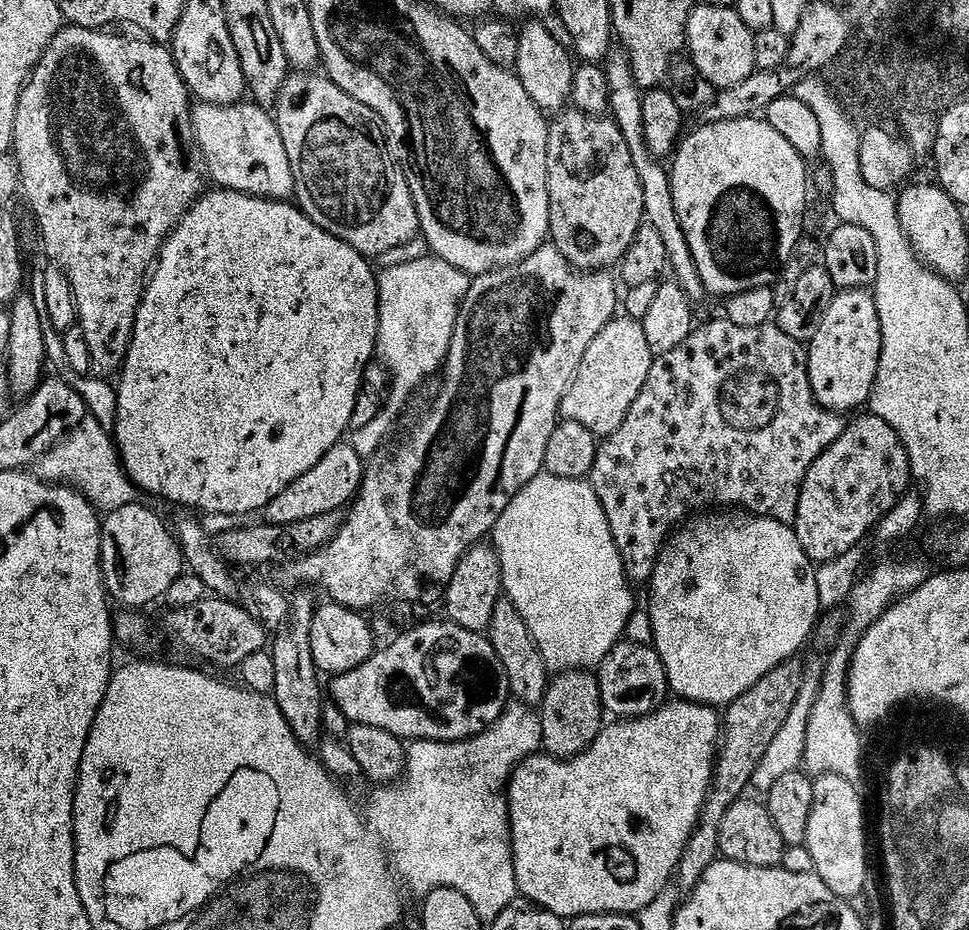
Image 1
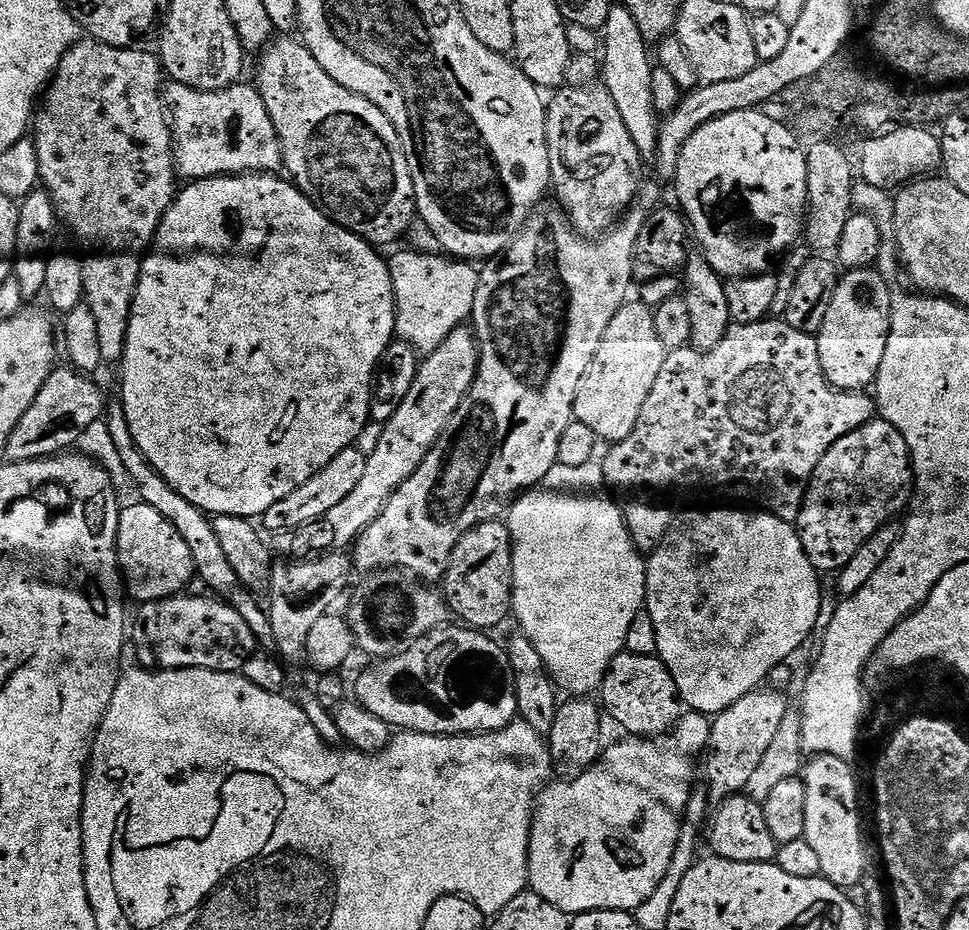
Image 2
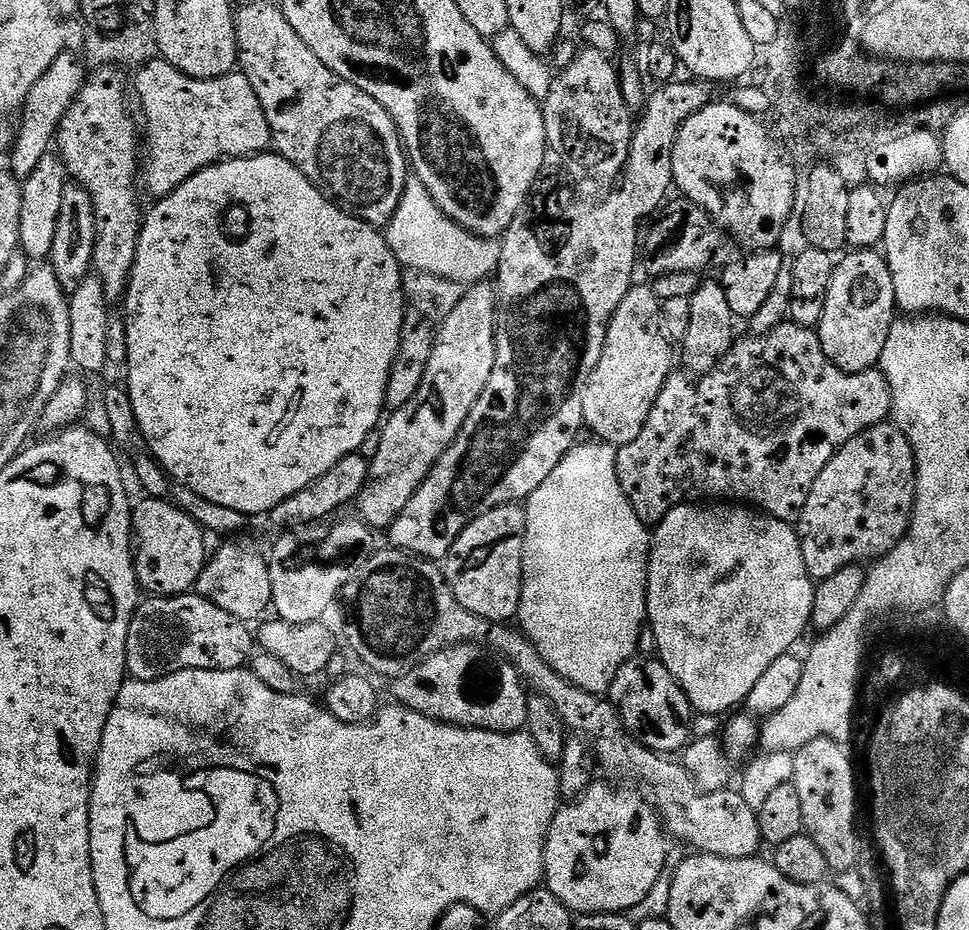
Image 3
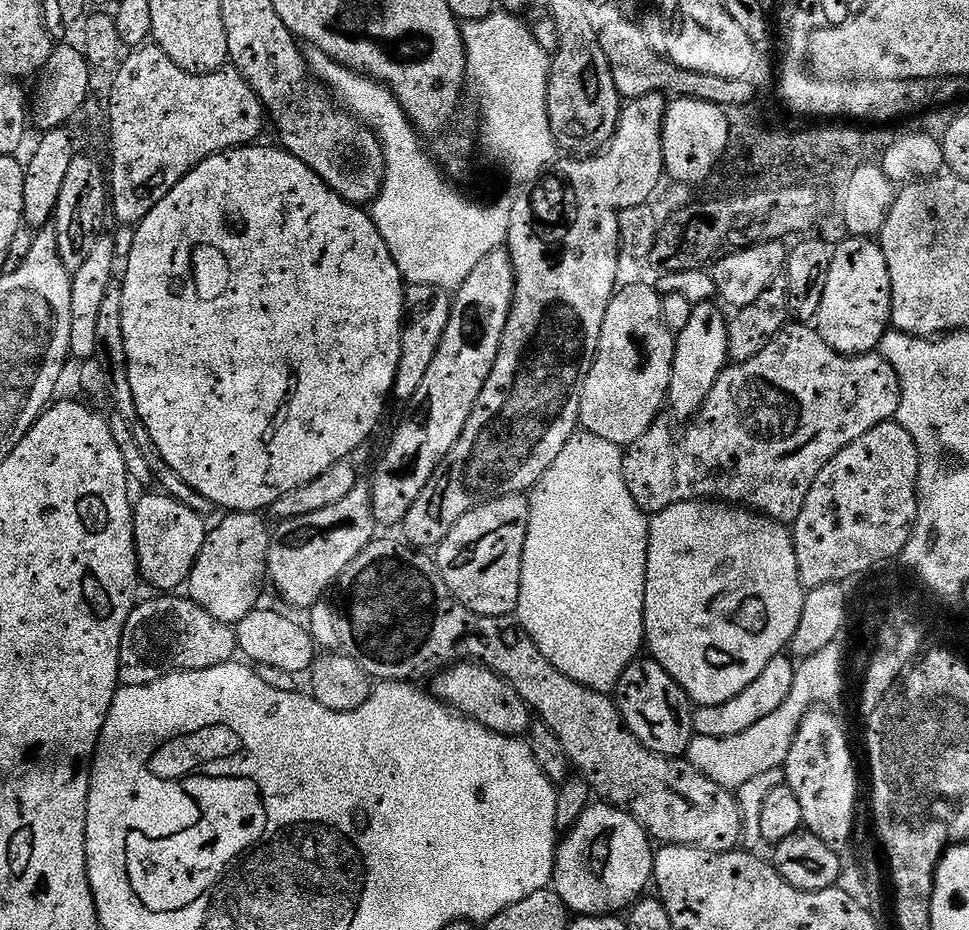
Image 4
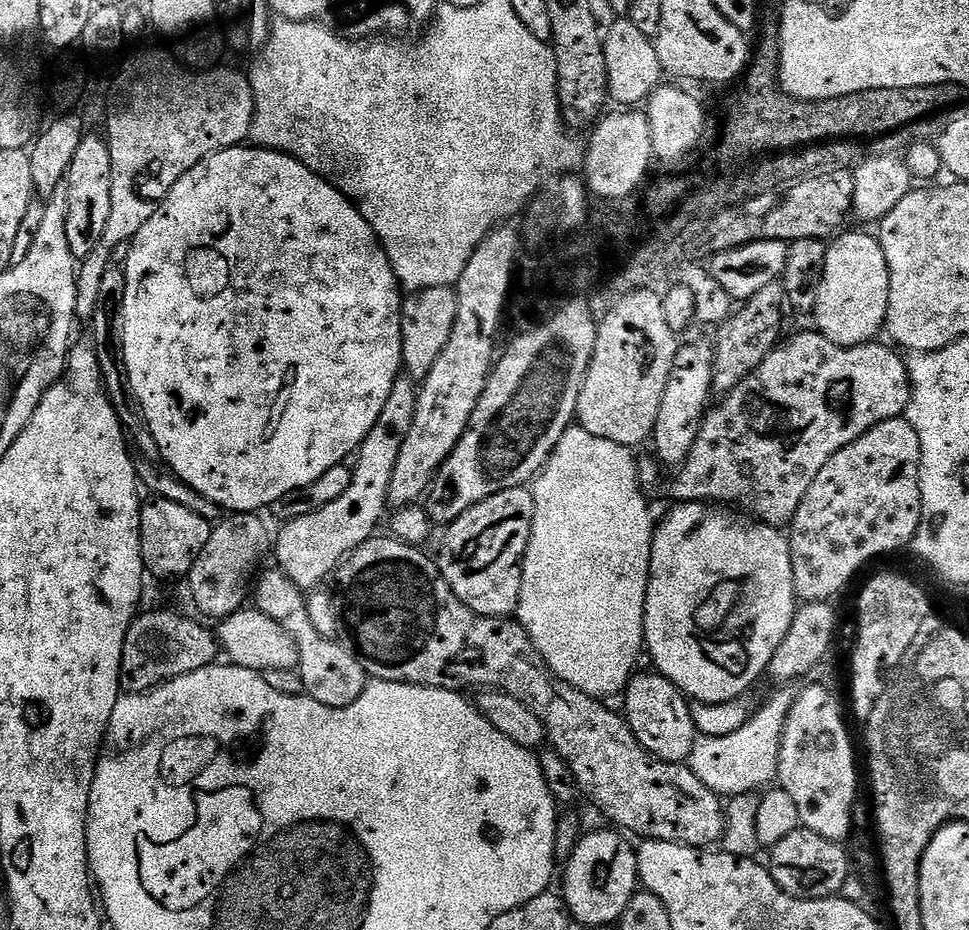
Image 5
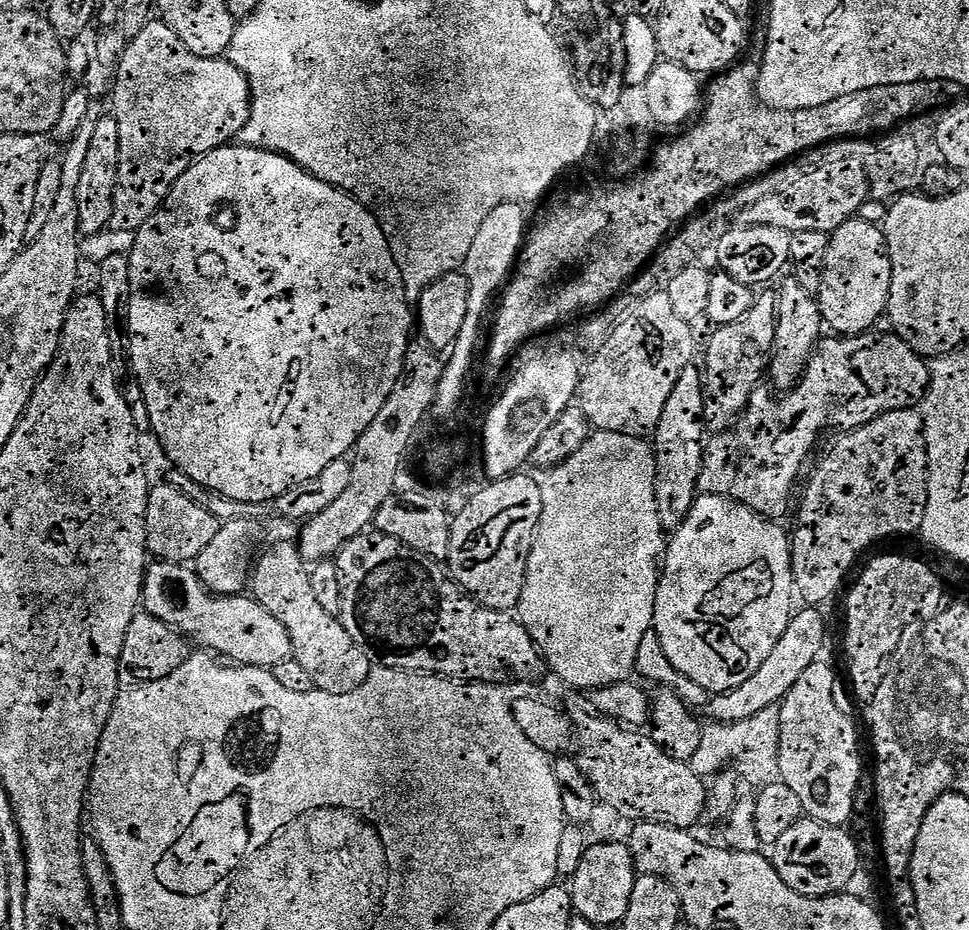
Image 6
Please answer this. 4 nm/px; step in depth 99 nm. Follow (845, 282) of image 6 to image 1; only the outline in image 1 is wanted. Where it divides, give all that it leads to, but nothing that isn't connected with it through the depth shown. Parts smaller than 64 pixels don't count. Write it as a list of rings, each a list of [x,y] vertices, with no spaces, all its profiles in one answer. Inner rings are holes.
[[[849,288],[837,291],[834,302],[830,302],[830,310],[826,310],[826,318],[822,318],[822,326],[813,338],[808,349],[808,373],[817,404],[821,404],[827,412],[841,414],[855,413],[872,399],[872,387],[876,385],[876,375],[882,354],[882,322],[878,316],[875,295],[862,288]]]

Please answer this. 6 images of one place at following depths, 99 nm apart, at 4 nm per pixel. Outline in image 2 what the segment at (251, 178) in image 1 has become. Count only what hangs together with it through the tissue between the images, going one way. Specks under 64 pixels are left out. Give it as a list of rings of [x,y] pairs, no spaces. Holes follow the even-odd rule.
[[[175,82],[163,89],[164,107],[172,126],[172,154],[176,157],[177,173],[185,181],[281,171],[284,156],[280,153],[280,139],[274,122],[270,122],[266,102],[262,102],[259,87],[244,83],[237,82],[213,92]]]

